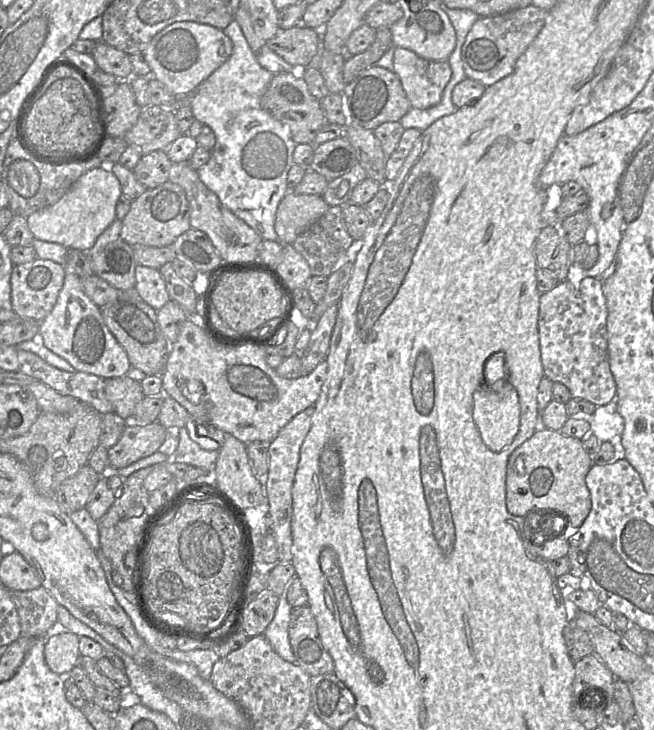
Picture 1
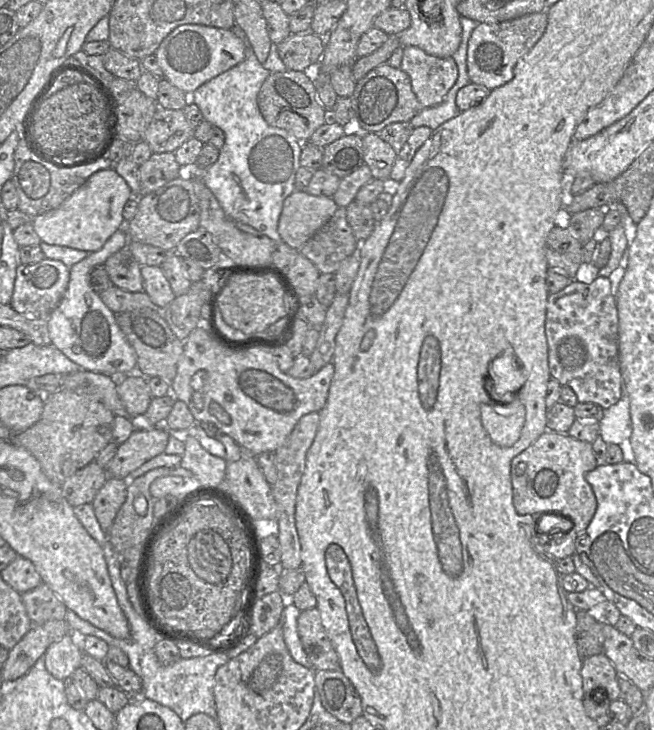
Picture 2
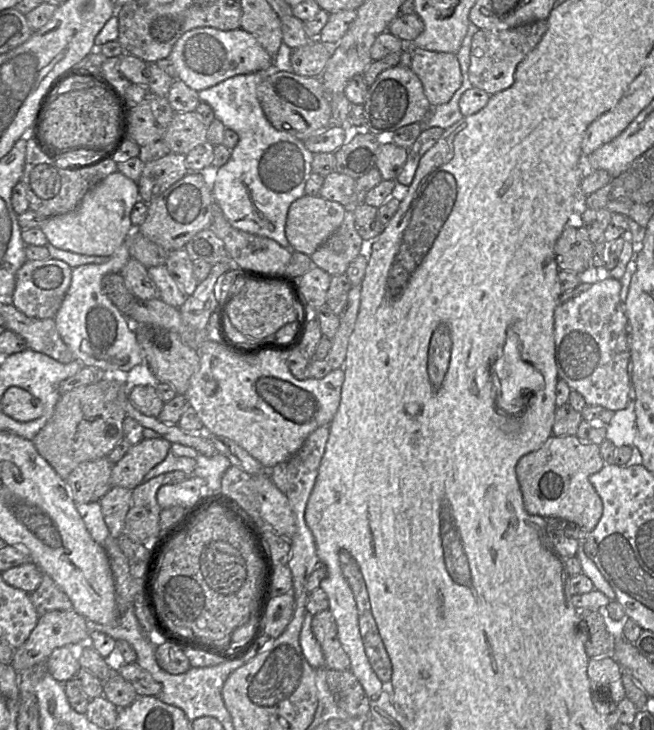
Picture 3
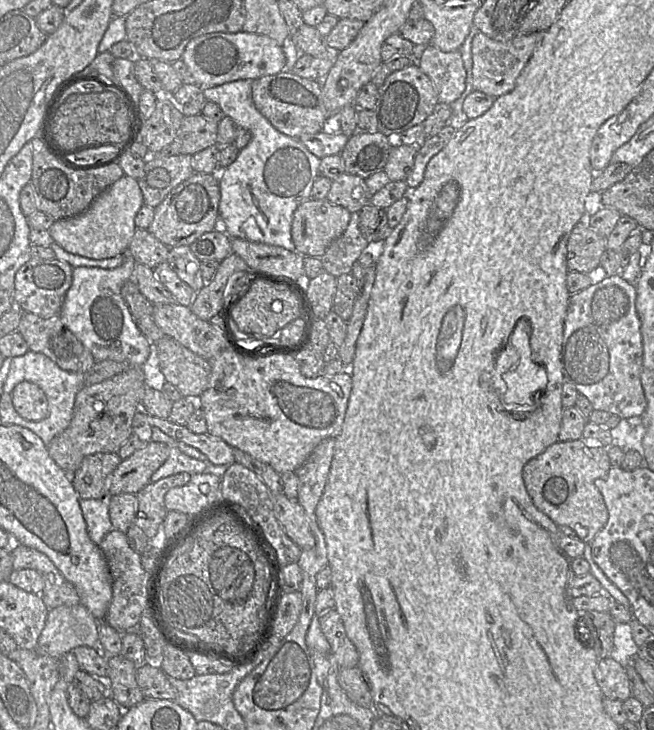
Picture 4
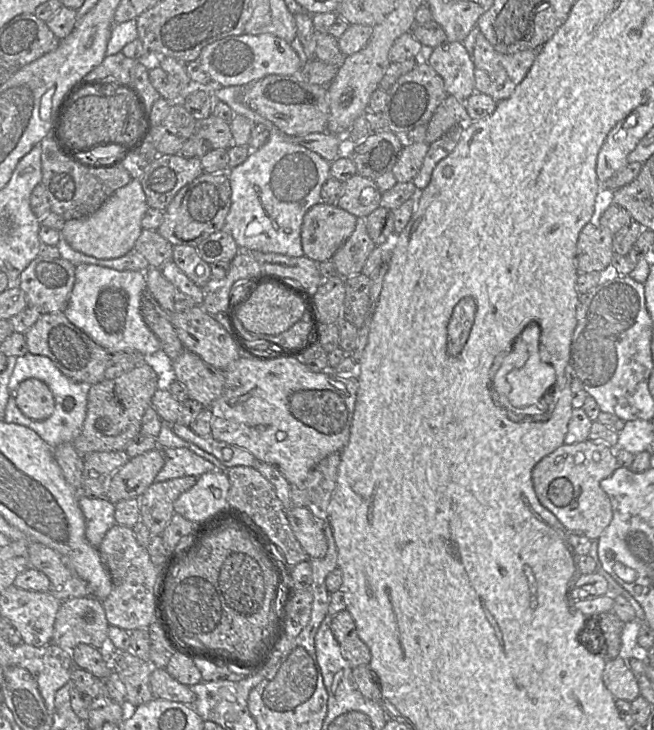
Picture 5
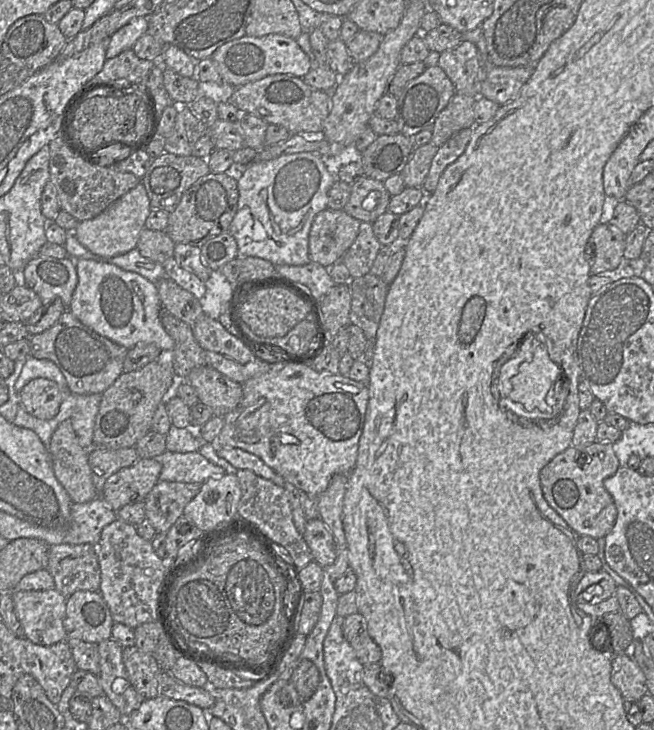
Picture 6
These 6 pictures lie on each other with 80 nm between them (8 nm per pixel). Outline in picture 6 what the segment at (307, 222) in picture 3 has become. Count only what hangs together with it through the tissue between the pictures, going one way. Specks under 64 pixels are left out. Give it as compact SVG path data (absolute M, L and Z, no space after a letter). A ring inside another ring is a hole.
M326 208L316 214L309 232L310 261L322 266L340 261L356 239L360 223L343 209Z

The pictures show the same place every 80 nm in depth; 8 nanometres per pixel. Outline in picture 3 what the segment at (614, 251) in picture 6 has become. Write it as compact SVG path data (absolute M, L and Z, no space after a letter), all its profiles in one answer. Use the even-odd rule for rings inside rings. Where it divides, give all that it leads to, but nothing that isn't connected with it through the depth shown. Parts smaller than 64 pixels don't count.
M566 225L555 245L559 269L582 273L593 266L594 243L582 227Z

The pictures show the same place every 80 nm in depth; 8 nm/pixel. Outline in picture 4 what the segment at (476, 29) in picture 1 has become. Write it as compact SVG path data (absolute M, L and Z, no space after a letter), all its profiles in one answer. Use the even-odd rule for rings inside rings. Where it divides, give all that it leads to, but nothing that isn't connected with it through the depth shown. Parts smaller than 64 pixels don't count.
M543 31L519 35L508 41L497 41L482 32L472 41L472 85L474 91L480 91L494 98L512 91L521 71L529 61L535 49L544 37Z

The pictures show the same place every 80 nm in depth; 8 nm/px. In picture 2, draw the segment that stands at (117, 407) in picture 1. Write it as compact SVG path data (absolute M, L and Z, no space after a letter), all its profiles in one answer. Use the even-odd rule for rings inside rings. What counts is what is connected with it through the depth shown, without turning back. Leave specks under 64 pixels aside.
M126 377L116 384L116 390L131 417L144 415L153 398L147 380L139 377Z

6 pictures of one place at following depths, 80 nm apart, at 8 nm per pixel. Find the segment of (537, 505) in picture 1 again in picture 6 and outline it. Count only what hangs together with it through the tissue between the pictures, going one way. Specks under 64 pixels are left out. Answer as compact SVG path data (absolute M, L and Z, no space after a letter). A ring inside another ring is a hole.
M612 443L570 446L540 471L544 498L579 536L590 536L596 540L605 537L614 527L617 509L604 487L604 481L614 475L619 467Z

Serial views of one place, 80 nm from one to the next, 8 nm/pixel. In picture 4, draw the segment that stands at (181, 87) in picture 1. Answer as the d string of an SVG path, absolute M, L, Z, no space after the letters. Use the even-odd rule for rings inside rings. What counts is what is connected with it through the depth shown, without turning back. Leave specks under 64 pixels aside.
M243 30L237 33L213 32L198 36L187 44L181 60L193 76L195 84L203 90L239 79L254 81L266 75L287 71L281 45L266 35Z

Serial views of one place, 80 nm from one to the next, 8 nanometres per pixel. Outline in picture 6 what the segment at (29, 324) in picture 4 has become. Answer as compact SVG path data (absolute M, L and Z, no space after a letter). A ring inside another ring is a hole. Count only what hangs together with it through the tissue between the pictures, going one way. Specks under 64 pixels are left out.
M65 310L47 330L31 335L30 355L53 361L66 378L69 390L79 395L102 394L123 373L128 349L98 334Z

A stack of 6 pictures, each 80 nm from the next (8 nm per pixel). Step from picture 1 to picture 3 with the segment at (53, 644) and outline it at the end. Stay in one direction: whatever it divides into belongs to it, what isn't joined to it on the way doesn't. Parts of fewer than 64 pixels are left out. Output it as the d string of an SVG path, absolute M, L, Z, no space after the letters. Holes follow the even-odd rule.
M85 642L56 648L45 661L47 672L60 683L72 680L81 669L79 664L80 649Z

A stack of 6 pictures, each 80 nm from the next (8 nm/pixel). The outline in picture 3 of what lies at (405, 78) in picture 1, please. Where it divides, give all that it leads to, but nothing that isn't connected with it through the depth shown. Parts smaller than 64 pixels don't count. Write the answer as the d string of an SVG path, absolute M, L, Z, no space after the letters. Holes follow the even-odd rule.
M420 48L410 53L409 67L420 79L432 108L449 102L462 85L462 74L456 54Z

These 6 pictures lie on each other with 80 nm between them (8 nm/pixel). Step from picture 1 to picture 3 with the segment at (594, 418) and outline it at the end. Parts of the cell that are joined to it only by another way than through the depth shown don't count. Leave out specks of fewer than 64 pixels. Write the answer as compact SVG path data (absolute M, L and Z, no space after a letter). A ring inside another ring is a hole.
M630 399L626 408L614 411L611 421L607 424L606 440L616 447L634 447L637 433L634 400Z

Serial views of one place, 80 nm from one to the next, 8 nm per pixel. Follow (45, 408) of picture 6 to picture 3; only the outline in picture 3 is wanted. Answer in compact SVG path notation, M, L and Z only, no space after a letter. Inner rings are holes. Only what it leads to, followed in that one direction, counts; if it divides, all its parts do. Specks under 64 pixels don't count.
M12 386L2 395L2 411L18 422L28 422L38 419L43 414L41 401L29 391Z

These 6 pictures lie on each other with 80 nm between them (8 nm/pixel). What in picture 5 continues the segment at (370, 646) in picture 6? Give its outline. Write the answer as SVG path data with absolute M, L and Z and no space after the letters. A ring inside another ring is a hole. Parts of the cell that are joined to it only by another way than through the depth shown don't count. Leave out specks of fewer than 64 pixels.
M347 610L332 617L331 631L340 645L343 657L352 668L370 663L370 649L360 639L354 619Z

